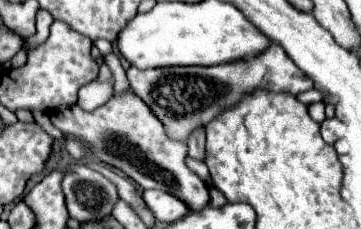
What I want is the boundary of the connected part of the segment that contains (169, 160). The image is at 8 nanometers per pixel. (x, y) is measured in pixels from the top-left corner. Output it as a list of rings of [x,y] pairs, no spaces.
[[[134,92],[114,96],[92,112],[84,112],[76,104],[56,108],[56,112],[50,112],[50,120],[64,134],[72,134],[74,138],[82,140],[98,160],[122,170],[142,188],[170,192],[178,200],[184,200],[190,212],[198,212],[208,206],[210,196],[206,184],[184,164],[188,154],[186,142],[170,140],[164,134],[162,124],[154,118],[150,108],[138,96],[134,96]]]

